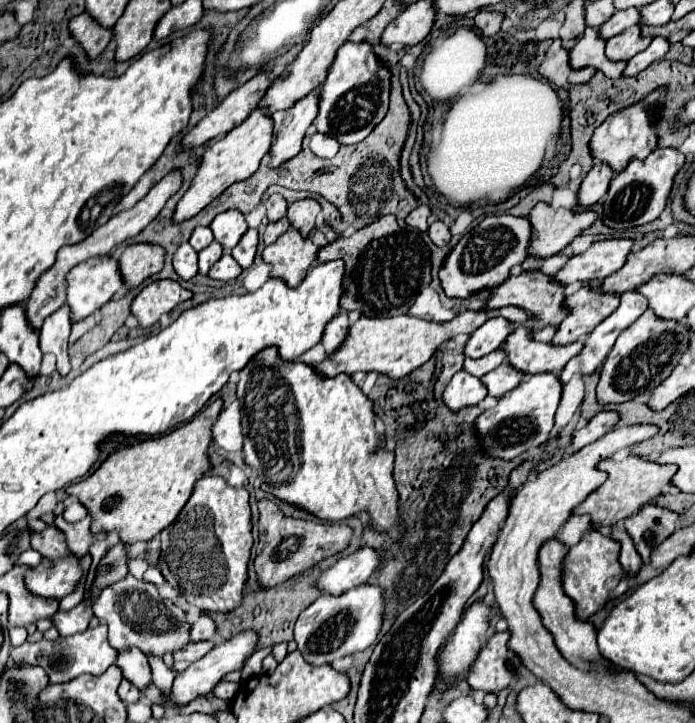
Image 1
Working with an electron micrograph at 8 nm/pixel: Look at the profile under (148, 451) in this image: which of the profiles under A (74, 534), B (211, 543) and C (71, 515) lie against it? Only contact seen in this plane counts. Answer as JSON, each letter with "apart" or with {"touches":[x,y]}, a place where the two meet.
{"A":{"touches":[91,526]},"B":{"touches":[185,503]},"C":{"touches":[84,506]}}

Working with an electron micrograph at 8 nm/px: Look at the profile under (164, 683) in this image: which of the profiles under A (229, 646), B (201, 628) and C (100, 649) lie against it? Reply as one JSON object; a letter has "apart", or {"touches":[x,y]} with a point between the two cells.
{"A":{"touches":[172,684]},"B":"apart","C":"apart"}

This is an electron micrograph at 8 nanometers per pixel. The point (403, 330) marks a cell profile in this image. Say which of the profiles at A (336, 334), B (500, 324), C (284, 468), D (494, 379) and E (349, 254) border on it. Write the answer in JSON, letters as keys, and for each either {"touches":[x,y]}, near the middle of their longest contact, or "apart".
{"A":{"touches":[344,340]},"B":{"touches":[480,326]},"C":{"touches":[330,376]},"D":"apart","E":{"touches":[383,316]}}

